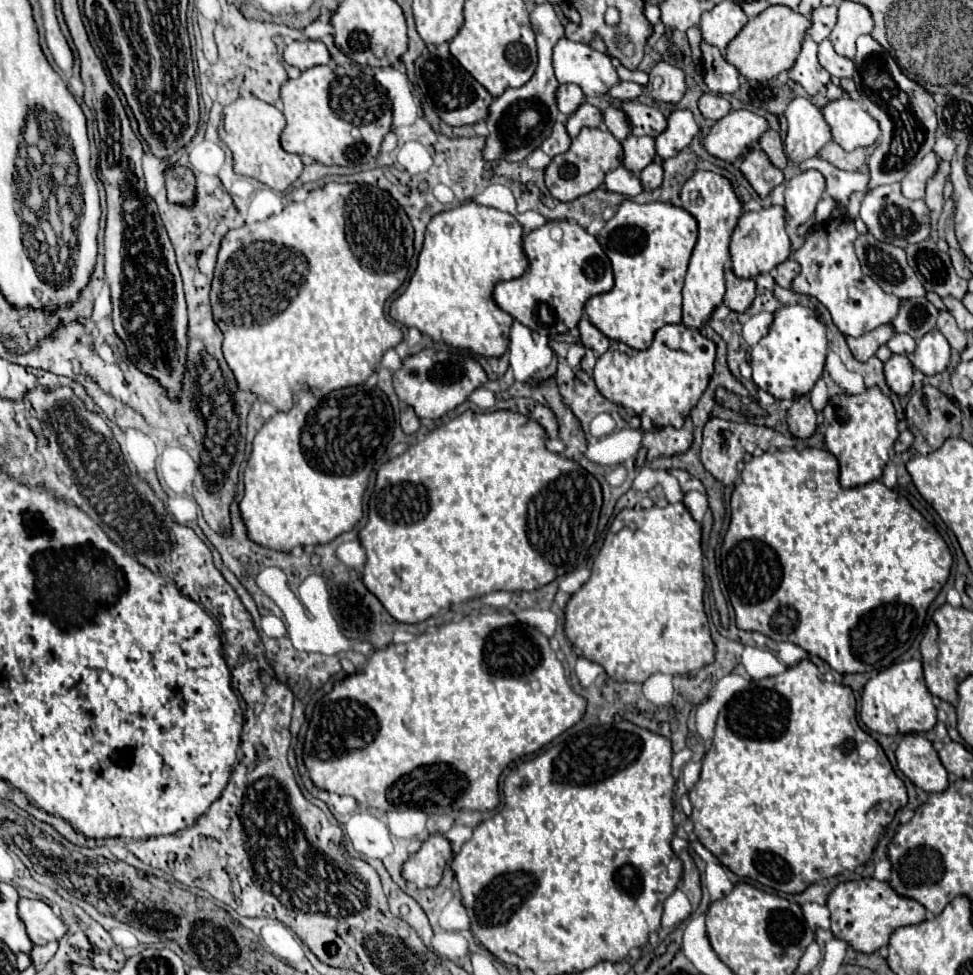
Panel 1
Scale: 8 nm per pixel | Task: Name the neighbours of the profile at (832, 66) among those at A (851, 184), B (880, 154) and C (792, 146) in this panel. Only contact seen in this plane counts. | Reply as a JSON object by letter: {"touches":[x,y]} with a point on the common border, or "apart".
{"A":"apart","B":{"touches":[854,69]},"C":"apart"}

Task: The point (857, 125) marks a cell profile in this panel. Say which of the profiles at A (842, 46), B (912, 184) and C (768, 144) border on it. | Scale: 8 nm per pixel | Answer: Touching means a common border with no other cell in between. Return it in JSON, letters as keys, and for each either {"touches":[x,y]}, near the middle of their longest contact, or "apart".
{"A":"apart","B":"apart","C":"apart"}

